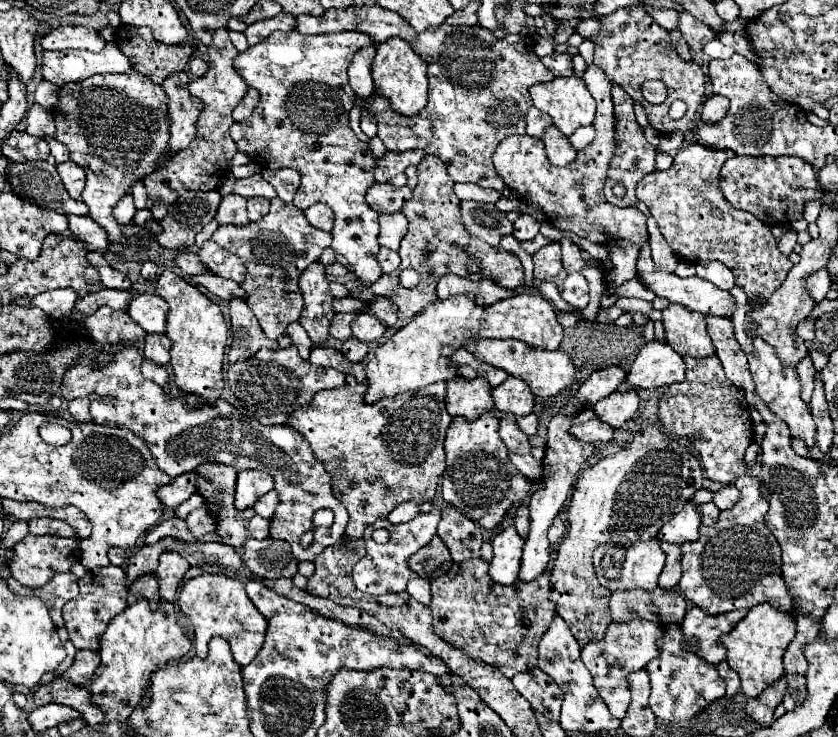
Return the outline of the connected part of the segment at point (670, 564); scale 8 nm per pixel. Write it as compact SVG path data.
M661 543L661 549L667 553L665 567L659 577L659 587L671 589L681 579L681 545L679 543Z

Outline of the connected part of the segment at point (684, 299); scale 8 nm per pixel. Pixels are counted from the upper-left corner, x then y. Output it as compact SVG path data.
M646 242L639 253L639 261L637 261L637 275L643 279L643 283L657 295L657 297L665 297L671 303L679 303L683 307L687 307L689 311L699 311L703 315L715 315L715 317L733 317L733 309L735 309L735 297L729 291L719 289L717 285L713 285L707 279L701 277L677 277L673 273L667 273L659 267L655 267L655 263L651 261L651 250L649 242Z

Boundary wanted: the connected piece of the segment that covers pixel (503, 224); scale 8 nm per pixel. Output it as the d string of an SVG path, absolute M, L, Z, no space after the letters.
M461 201L459 205L461 221L469 235L497 247L503 235L513 231L513 223L509 223L507 215L499 211L495 205L477 203L477 201Z

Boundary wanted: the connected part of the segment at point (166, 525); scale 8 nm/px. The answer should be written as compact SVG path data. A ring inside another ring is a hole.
M167 519L163 523L159 523L157 527L153 527L141 543L155 543L163 537L175 537L175 539L183 539L183 541L219 541L219 535L215 533L209 533L209 535L201 535L201 537L193 537L193 533L189 531L187 527L187 521L185 519Z

